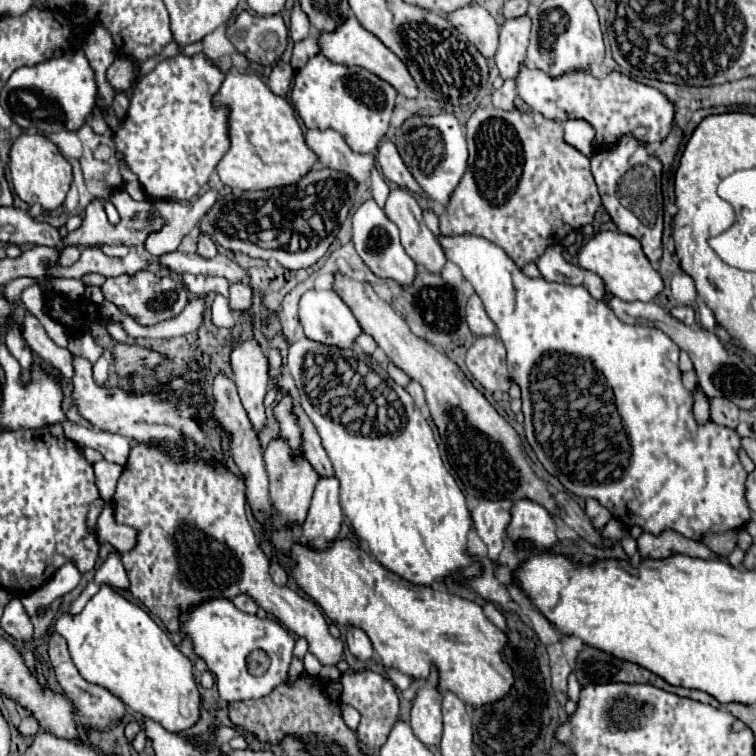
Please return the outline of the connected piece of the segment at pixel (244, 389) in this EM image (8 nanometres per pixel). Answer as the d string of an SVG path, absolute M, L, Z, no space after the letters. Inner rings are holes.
M255 338L241 342L239 354L241 366L237 374L237 390L241 392L241 402L253 422L253 428L259 432L265 424L263 398L269 384L269 362Z

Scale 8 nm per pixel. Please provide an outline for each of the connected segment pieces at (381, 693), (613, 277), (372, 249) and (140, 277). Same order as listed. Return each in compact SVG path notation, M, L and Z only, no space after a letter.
M373 670L343 674L341 684L343 684L341 700L345 704L351 704L353 708L357 708L361 712L361 724L357 728L357 738L365 746L379 750L385 744L385 740L387 740L387 736L389 736L393 724L397 722L397 716L399 716L399 696L397 696L395 686L385 676L381 676Z
M619 230L599 232L593 238L589 238L579 250L579 266L595 272L603 280L605 290L625 302L633 302L633 300L649 302L665 288L661 274L651 266L651 262L643 254L641 242Z
M373 198L365 200L355 210L355 214L353 214L353 244L355 244L355 250L361 256L361 260L379 278L393 278L401 286L411 284L411 280L415 278L415 272L417 272L415 270L415 262L403 250L403 246L399 242L399 230L397 230L397 226L385 216L383 208L379 208Z
M137 272L135 276L107 278L107 282L103 284L103 296L125 314L137 318L137 322L143 326L153 326L161 320L173 318L187 304L187 288L179 278L159 278L153 272Z

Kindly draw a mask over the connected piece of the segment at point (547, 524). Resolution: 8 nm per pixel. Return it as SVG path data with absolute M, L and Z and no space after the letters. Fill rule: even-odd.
M519 500L511 510L513 518L507 528L507 534L513 542L529 540L539 548L551 548L557 542L557 524L555 518L533 500Z

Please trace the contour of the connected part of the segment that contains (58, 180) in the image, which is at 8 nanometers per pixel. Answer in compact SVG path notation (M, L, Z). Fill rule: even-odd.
M21 134L13 142L9 152L9 172L11 172L11 182L17 196L29 206L39 202L43 210L59 208L73 180L71 164L61 156L59 148L43 134Z

